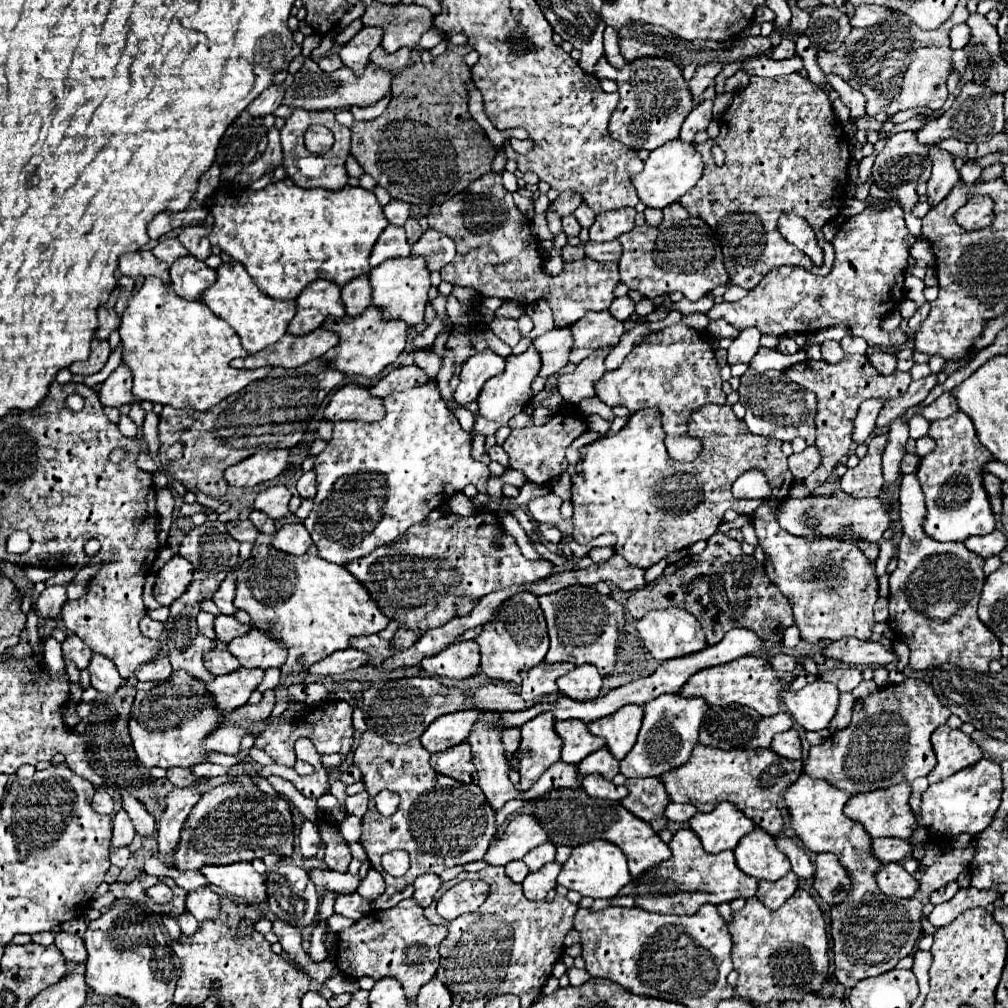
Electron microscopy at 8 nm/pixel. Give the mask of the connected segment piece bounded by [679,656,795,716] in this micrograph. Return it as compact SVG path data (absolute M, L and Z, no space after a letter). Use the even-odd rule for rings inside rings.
M741 656L721 666L713 666L701 670L689 678L689 682L679 690L681 696L703 698L707 706L727 706L727 704L741 704L757 710L761 716L773 716L781 710L779 694L787 682L795 678L793 672L777 672L771 668L767 658L757 656Z

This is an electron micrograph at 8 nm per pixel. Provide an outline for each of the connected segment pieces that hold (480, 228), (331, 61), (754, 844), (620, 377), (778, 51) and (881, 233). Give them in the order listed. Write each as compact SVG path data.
M489 172L469 184L461 194L433 206L427 220L429 228L447 234L457 244L457 258L441 270L441 278L453 286L479 290L483 298L495 296L521 304L545 300L551 306L557 328L577 322L589 310L607 310L613 302L613 288L619 284L617 262L595 262L583 258L565 262L563 272L557 276L545 272L539 242L531 234L531 222L513 204L513 196L503 188L499 174Z
M327 54L327 56L323 56L321 60L319 60L319 68L323 70L323 72L335 72L335 70L339 70L343 66L343 62L341 62L341 58L339 58L339 54Z
M755 828L753 834L747 834L735 848L735 862L741 872L757 880L775 882L787 872L791 872L789 858L777 848L771 834L761 828Z
M679 322L647 334L617 370L605 372L603 378L595 382L595 394L607 406L625 406L631 414L641 408L661 410L669 456L673 460L693 462L701 454L703 446L699 438L689 436L687 420L705 404L725 404L719 370L721 366L713 356L711 344L697 330Z
M781 40L781 44L769 52L769 58L773 60L783 60L791 56L795 56L795 44L791 40Z
M899 206L883 212L865 210L849 218L835 234L835 264L831 274L815 276L799 266L781 266L771 270L753 290L749 290L743 300L715 304L707 312L707 318L723 318L739 330L755 326L761 330L761 334L771 336L779 336L791 330L815 334L829 326L847 322L851 334L865 338L869 348L899 350L903 346L911 346L909 336L905 336L901 328L885 332L879 324L881 318L905 298L903 272L913 242L915 236L909 234L903 210Z

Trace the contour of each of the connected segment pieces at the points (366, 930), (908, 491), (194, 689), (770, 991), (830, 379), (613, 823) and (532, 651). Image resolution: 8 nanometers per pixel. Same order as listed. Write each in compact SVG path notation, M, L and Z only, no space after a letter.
M409 898L389 910L373 910L353 926L343 928L337 944L337 968L353 980L363 976L371 976L373 980L381 980L383 976L395 978L401 982L405 996L415 1000L421 986L437 972L439 944L445 936L447 928L431 924L423 916L423 908Z
M905 474L901 478L901 496L899 496L899 514L903 524L903 538L897 548L897 570L889 576L889 626L891 630L911 648L909 666L913 670L929 670L943 662L951 662L959 668L969 668L975 672L989 672L989 662L1001 658L1001 642L987 626L977 618L977 602L981 586L985 582L983 564L985 560L965 548L961 542L937 542L929 538L921 524L925 518L923 492L915 474Z
M185 670L173 672L167 684L159 684L149 692L137 692L135 696L129 732L139 762L147 768L193 768L195 764L207 762L205 754L209 750L201 746L201 738L205 738L205 734L209 734L223 716L225 712L213 706L213 696L201 680L193 678Z
M797 890L775 912L765 908L757 898L749 898L743 910L733 912L733 920L727 926L733 938L733 966L739 972L737 996L767 1004L801 1000L805 994L821 990L829 968L827 932L817 902L805 890Z
M847 354L837 364L829 364L825 360L805 360L805 362L799 362L799 364L793 364L791 368L787 368L785 376L789 380L797 382L799 386L815 392L819 398L819 412L815 418L815 426L817 426L817 442L815 444L821 450L823 464L807 480L803 480L803 484L807 486L809 492L815 492L815 488L829 478L835 464L843 456L847 456L849 446L851 446L853 420L857 416L861 402L867 398L883 398L883 400L899 398L901 394L905 394L905 390L909 388L909 382L911 382L909 372L895 370L889 376L879 374L871 366L867 356L863 356L863 354Z
M557 788L557 790L547 792L545 796L539 796L533 800L531 814L537 820L541 820L543 830L549 834L549 842L553 842L555 846L575 848L589 840L613 842L627 856L629 872L633 878L637 878L651 866L659 866L659 862L669 860L669 856L671 856L669 846L657 836L657 832L653 832L651 826L647 826L647 822L641 822L637 816L633 816L629 810L625 810L619 802L597 800L597 798L587 796L583 788L579 788L579 790Z
M521 592L507 598L497 608L497 614L483 624L483 632L475 640L481 646L481 670L489 678L521 684L521 670L541 664L549 650L547 624L537 596L531 592Z

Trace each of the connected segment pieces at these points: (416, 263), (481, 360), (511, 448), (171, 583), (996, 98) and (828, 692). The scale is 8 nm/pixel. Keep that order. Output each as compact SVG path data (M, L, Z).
M393 258L385 260L377 268L369 272L369 284L373 290L371 306L377 306L383 312L385 320L403 320L409 326L423 322L425 316L425 304L427 304L427 292L429 292L429 270L425 268L423 258Z
M485 350L481 354L471 356L463 368L461 368L461 382L453 394L453 400L459 406L465 406L469 402L475 402L479 392L483 390L483 384L493 378L495 374L501 374L505 366L505 360L497 354L493 354L491 350Z
M563 408L563 412L555 414L553 420L547 422L545 426L531 426L531 428L523 428L523 430L513 430L503 444L503 450L509 456L509 468L523 472L527 482L537 482L537 484L551 482L553 478L557 478L561 472L567 470L565 450L585 430L587 430L585 420L579 418L575 408Z
M173 556L157 574L155 582L155 600L161 606L171 606L177 596L181 596L193 576L193 564L181 556Z
M967 82L961 88L955 102L951 104L951 108L941 118L925 124L917 132L917 138L921 144L931 144L931 146L937 144L941 138L955 138L955 140L965 142L965 144L987 142L991 136L995 136L1003 130L1003 124L1005 124L1003 104L1005 104L1003 94L993 94L991 90L985 90L985 86L977 86L977 82Z
M815 680L797 692L783 692L781 700L801 728L823 730L835 716L839 690L831 682Z

